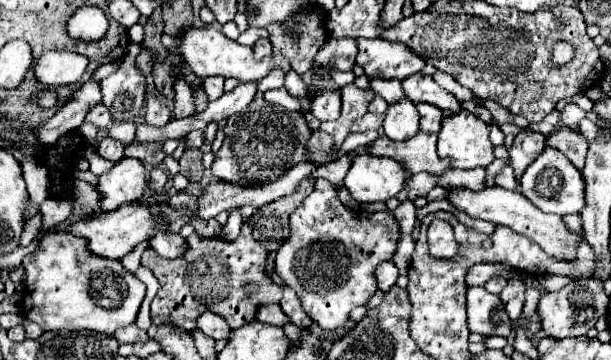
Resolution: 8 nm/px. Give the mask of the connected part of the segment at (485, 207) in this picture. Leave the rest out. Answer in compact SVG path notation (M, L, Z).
M498 186L482 190L482 192L470 192L470 190L454 190L452 192L450 190L448 200L456 208L468 212L472 218L482 218L482 220L488 220L494 224L504 224L504 226L512 228L514 232L536 242L548 256L552 256L556 260L564 258L566 262L574 262L574 258L576 258L576 248L582 242L582 236L568 230L560 216L544 214L536 206L530 206L530 202L526 202L526 198L522 198L522 194L518 194L516 190L506 190L506 188L498 188Z

